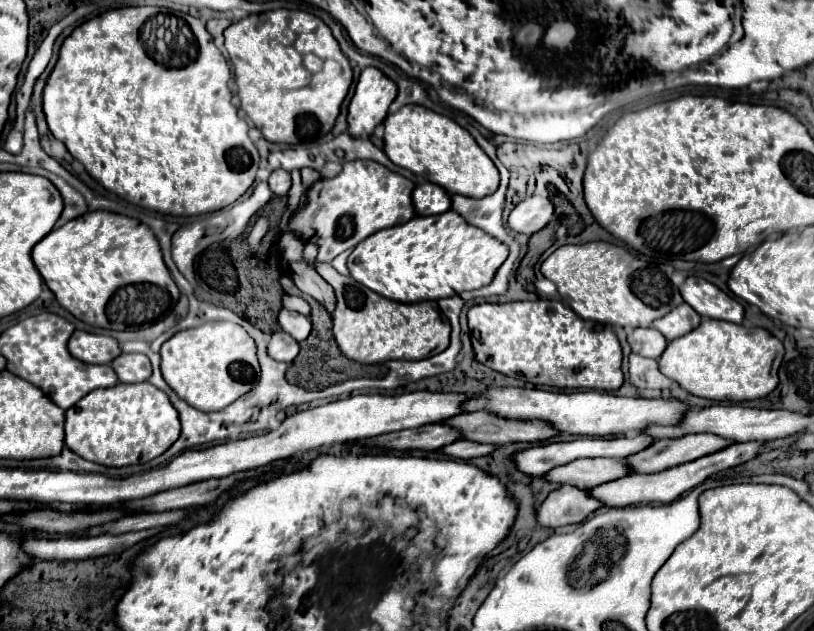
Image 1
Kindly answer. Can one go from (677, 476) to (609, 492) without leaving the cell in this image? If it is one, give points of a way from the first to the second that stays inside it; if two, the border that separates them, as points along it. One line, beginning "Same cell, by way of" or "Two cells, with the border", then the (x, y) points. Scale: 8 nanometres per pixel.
Same cell, by way of (643, 481)

